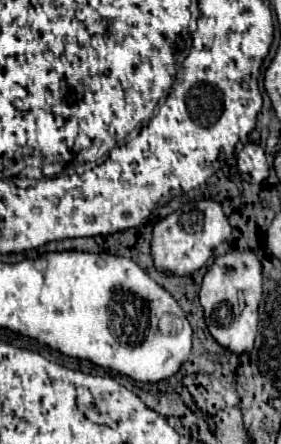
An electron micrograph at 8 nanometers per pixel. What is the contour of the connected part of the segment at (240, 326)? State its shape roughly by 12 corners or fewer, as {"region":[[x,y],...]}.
{"region":[[230,251],[204,275],[210,335],[240,355],[254,347],[262,265]]}

